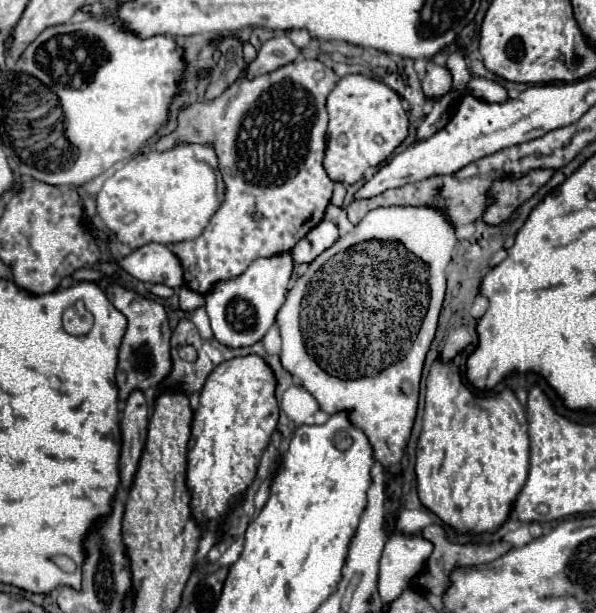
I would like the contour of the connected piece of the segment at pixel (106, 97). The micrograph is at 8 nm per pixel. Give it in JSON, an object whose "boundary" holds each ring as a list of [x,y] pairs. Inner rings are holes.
{"boundary":[[[92,17],[82,23],[48,27],[16,61],[16,73],[32,73],[32,77],[40,77],[40,81],[52,87],[56,97],[60,97],[60,107],[64,109],[64,135],[76,149],[76,165],[60,169],[60,173],[44,173],[40,167],[20,167],[20,173],[34,175],[50,185],[72,183],[80,187],[106,173],[116,163],[132,157],[138,147],[144,145],[166,123],[168,105],[176,93],[178,71],[182,69],[184,61],[180,51],[176,51],[172,37],[156,35],[150,39],[140,39],[130,31],[122,31],[112,17]]]}

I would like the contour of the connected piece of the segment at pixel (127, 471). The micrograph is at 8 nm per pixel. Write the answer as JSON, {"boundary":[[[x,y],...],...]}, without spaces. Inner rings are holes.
{"boundary":[[[132,391],[130,397],[126,399],[120,431],[122,431],[120,485],[128,491],[134,481],[138,461],[144,451],[146,433],[148,433],[148,405],[142,391]]]}

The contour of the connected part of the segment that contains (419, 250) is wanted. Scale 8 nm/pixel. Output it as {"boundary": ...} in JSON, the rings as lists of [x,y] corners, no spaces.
{"boundary":[[[380,207],[370,211],[350,233],[340,237],[332,247],[328,247],[324,253],[320,253],[310,265],[304,275],[300,275],[294,283],[294,287],[288,291],[284,305],[280,307],[276,315],[276,325],[280,329],[282,337],[282,367],[300,381],[300,385],[318,401],[320,409],[328,415],[334,415],[338,411],[348,409],[352,413],[354,425],[358,425],[370,439],[374,447],[374,457],[376,461],[384,467],[386,473],[392,473],[396,477],[402,471],[402,457],[406,443],[412,433],[412,425],[416,419],[416,409],[418,409],[418,387],[420,387],[420,377],[422,377],[422,367],[426,353],[430,349],[430,343],[436,333],[436,323],[438,323],[438,313],[444,301],[444,291],[446,291],[446,267],[452,259],[452,249],[456,245],[456,235],[454,235],[454,225],[446,219],[446,215],[438,209],[432,207]]]}

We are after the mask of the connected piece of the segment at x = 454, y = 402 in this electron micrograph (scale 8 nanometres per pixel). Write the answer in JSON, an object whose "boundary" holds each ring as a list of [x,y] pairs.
{"boundary":[[[438,357],[426,381],[424,425],[416,457],[416,481],[422,505],[460,533],[492,533],[508,519],[526,477],[528,423],[526,411],[514,391],[506,387],[496,395],[478,397],[462,383],[458,365]]]}

